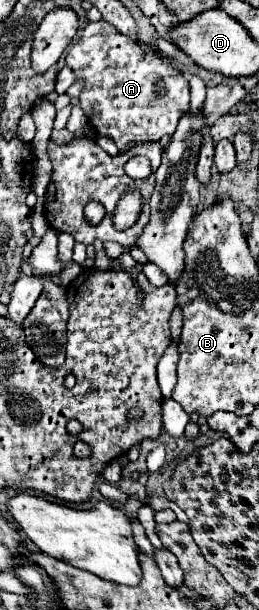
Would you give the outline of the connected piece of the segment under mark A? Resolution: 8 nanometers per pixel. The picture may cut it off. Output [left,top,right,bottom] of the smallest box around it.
[65,19,189,149]

